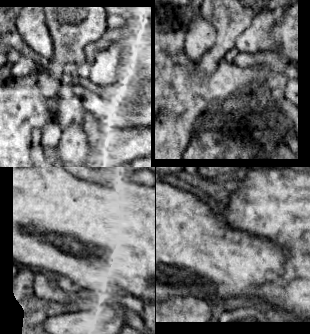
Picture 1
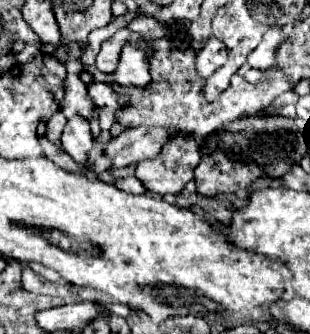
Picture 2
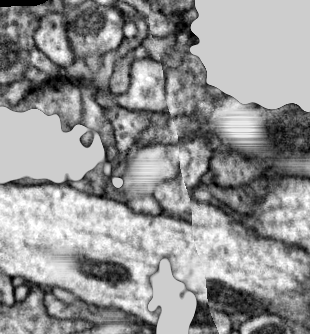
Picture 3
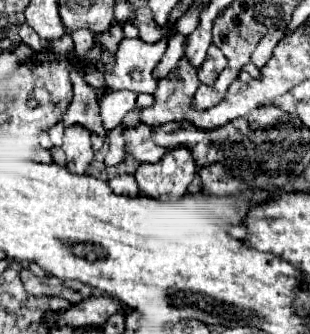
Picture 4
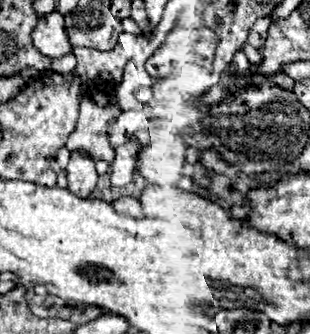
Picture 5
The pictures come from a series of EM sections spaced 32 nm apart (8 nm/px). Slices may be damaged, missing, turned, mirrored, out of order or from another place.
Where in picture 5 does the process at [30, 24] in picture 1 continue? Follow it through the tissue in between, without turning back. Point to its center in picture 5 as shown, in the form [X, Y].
[50, 37]

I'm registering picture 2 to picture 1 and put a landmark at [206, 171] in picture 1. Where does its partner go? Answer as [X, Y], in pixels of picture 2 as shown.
[205, 190]

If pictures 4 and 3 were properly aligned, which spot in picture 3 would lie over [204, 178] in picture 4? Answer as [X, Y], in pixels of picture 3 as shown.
[218, 169]

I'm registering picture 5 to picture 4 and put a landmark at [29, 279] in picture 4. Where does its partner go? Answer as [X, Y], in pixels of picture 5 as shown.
[33, 299]

